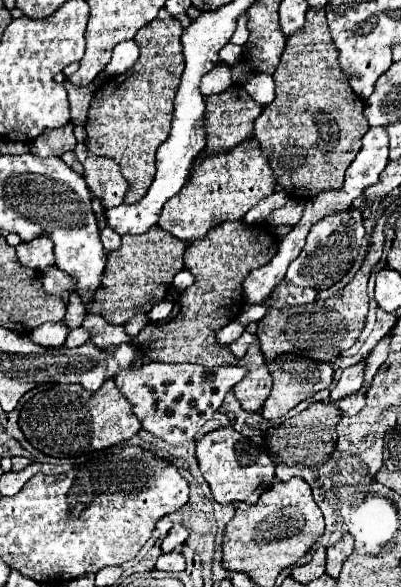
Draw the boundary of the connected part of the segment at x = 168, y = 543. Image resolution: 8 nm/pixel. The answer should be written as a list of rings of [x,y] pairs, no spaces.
[[[174,526],[174,528],[170,530],[170,534],[164,538],[164,542],[162,542],[162,550],[164,550],[164,552],[180,550],[182,544],[186,542],[186,538],[188,538],[188,530],[186,530],[184,526]]]

